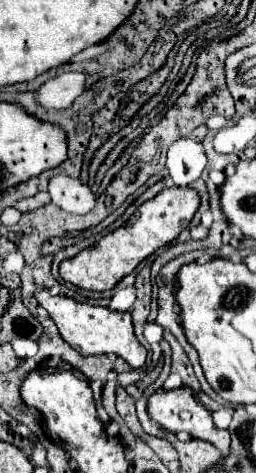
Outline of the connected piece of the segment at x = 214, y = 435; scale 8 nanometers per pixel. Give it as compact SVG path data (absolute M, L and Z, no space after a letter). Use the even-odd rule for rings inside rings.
M179 387L179 389L173 389L173 391L157 391L149 397L149 403L147 403L147 413L151 417L151 421L155 421L161 429L165 431L185 431L189 433L191 437L195 439L201 439L201 441L207 441L211 445L215 445L221 455L229 455L229 431L227 429L217 429L213 425L213 419L211 419L211 413L205 409L205 405L195 397L195 393L189 389L189 387Z

